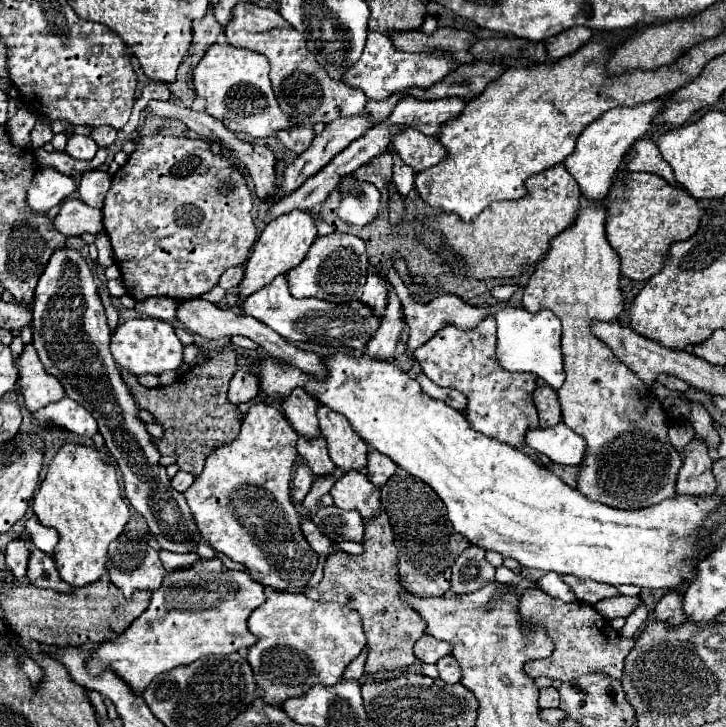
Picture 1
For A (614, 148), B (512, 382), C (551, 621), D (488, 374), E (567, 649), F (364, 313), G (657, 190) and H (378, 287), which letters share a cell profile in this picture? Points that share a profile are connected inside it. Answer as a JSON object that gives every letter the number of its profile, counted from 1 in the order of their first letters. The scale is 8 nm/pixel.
{"A":1,"B":2,"C":3,"D":2,"E":3,"F":4,"G":5,"H":6}

